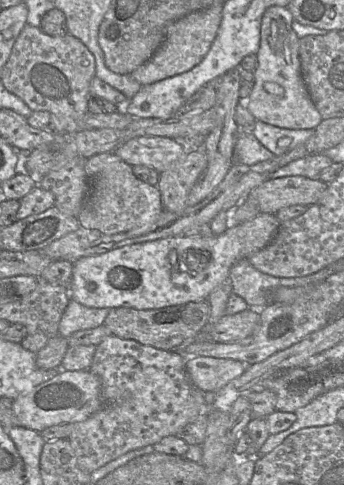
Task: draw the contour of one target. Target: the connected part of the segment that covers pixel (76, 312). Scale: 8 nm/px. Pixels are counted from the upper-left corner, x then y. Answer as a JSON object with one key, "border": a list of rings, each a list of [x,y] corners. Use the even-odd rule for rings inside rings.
{"border":[[[70,299],[59,324],[59,335],[69,337],[76,331],[103,325],[111,308],[91,308]]]}

